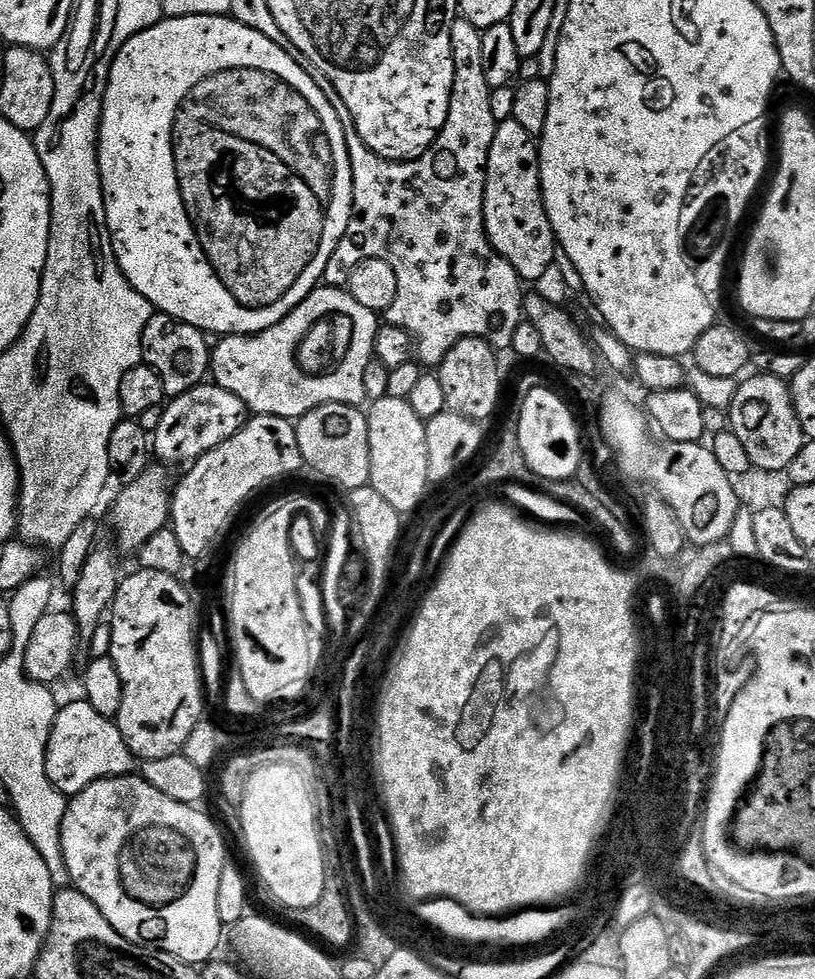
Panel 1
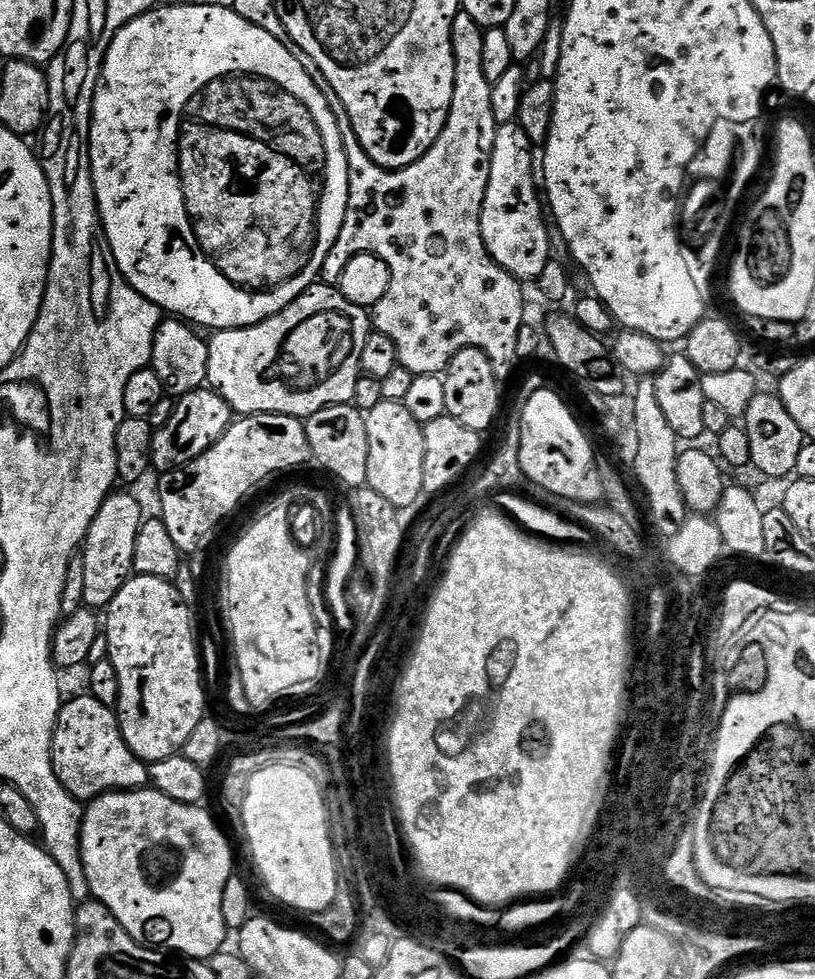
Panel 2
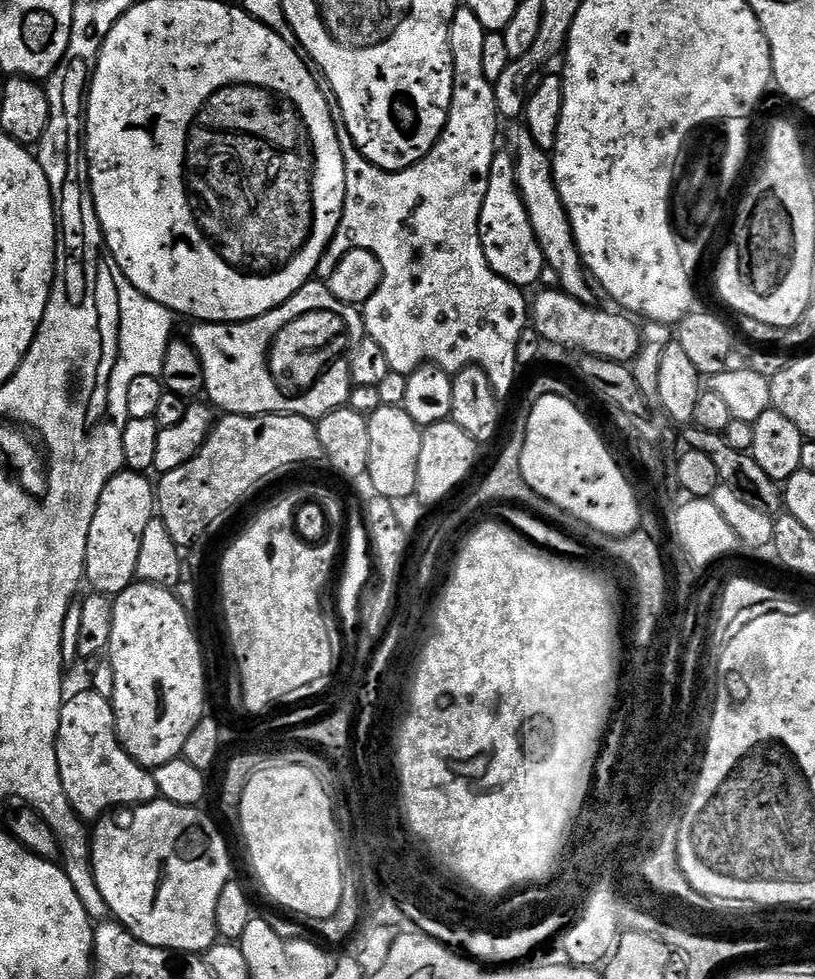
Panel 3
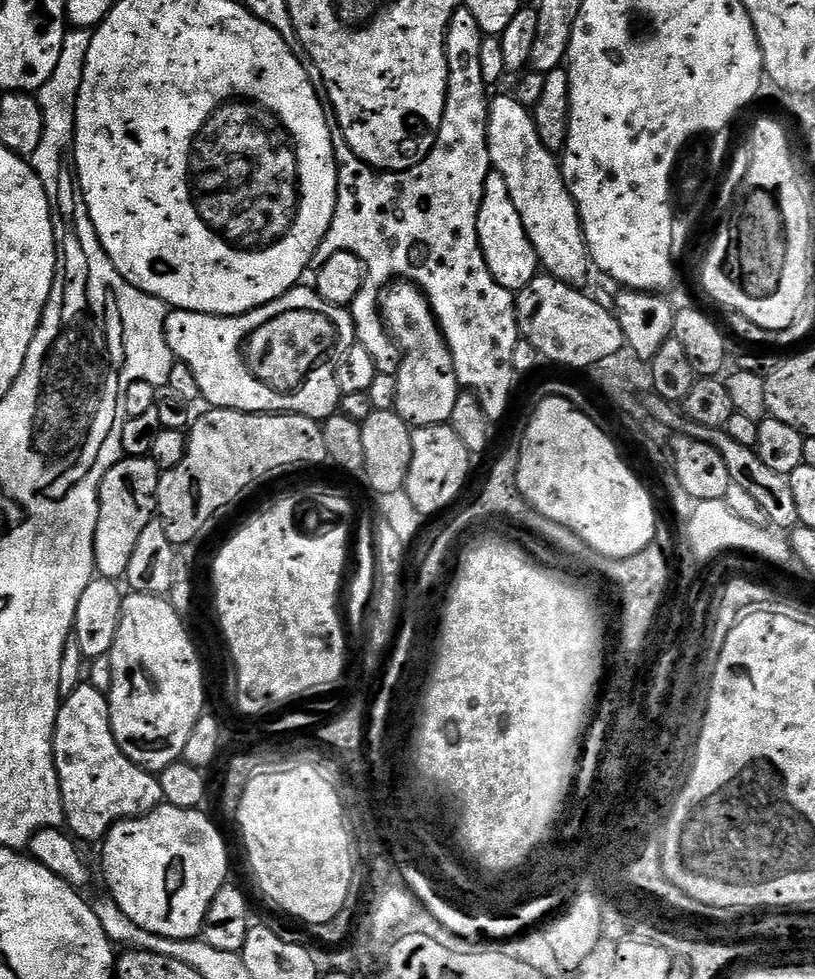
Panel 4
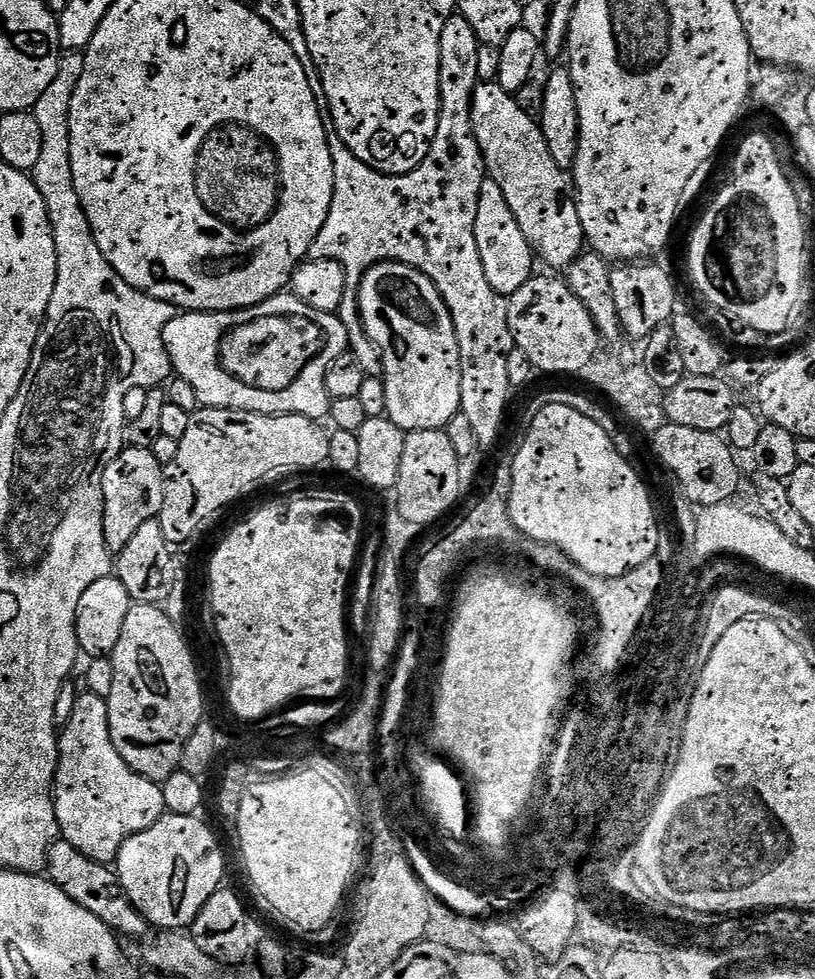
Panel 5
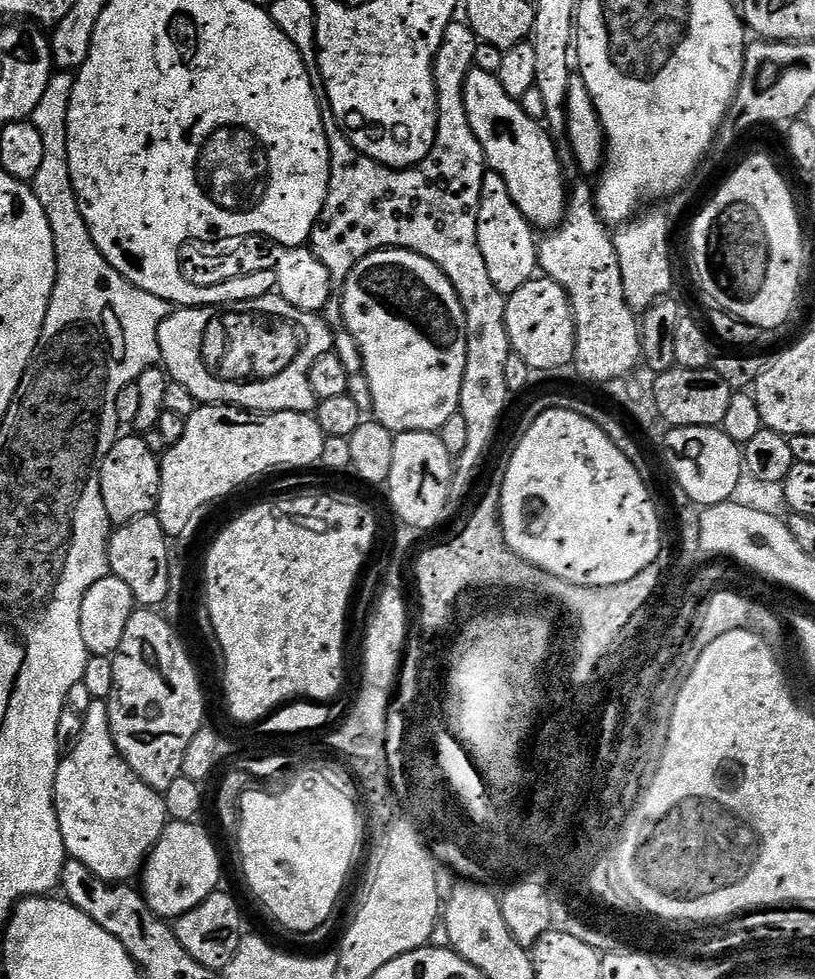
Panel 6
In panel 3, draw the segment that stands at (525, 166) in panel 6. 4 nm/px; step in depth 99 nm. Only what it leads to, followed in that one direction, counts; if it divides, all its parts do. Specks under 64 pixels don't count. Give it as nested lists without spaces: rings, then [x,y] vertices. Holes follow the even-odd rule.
[[[523,126],[509,128],[512,129],[508,132],[509,146],[507,147],[514,153],[518,190],[522,194],[522,202],[526,206],[530,226],[534,226],[534,238],[538,238],[538,246],[544,255],[544,263],[550,272],[560,279],[559,287],[569,296],[573,296],[575,300],[583,304],[595,305],[597,293],[586,275],[584,263],[580,261],[580,251],[574,242],[574,230],[570,226],[570,218],[562,206],[558,186],[552,177],[552,157],[537,146],[534,138],[530,138],[527,128]]]

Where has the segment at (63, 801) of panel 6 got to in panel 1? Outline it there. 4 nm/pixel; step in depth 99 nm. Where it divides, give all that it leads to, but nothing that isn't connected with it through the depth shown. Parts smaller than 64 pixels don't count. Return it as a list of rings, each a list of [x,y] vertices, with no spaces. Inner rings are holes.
[[[83,698],[72,700],[57,711],[46,746],[46,774],[65,796],[77,796],[86,786],[99,780],[131,776],[137,768],[138,757],[126,746],[126,738],[122,738],[122,730],[113,717],[98,714]]]

